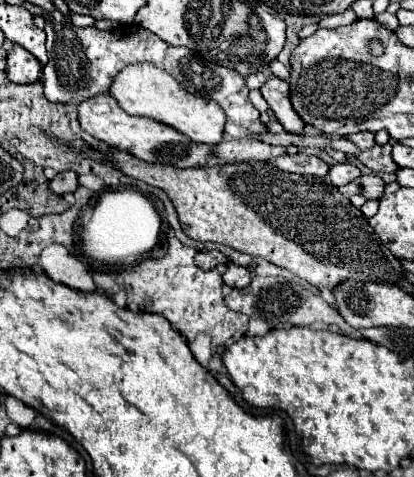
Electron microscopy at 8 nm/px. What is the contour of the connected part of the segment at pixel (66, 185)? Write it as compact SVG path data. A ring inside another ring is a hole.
M63 171L63 173L57 173L57 175L51 179L49 187L51 187L51 191L55 191L57 195L75 193L75 189L79 187L75 171Z

